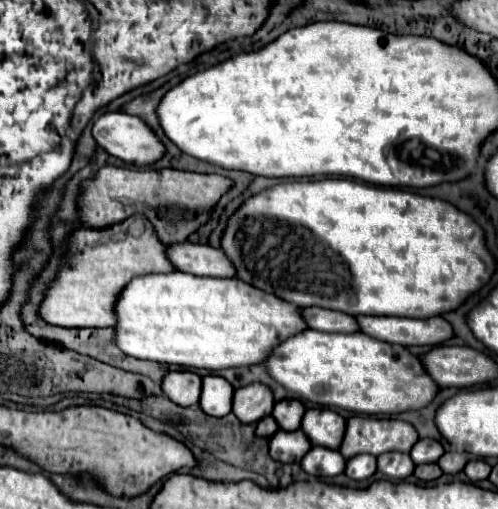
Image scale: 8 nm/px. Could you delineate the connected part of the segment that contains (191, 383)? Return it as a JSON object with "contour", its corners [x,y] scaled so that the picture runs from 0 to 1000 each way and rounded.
{"contour":[[[343,729],[327,745],[327,768],[363,800],[396,796],[404,780],[404,741],[384,729]]]}

